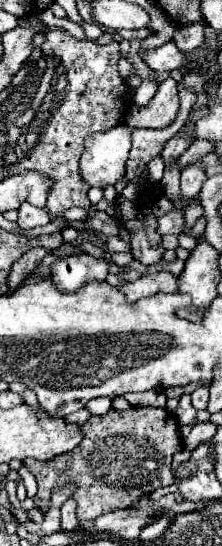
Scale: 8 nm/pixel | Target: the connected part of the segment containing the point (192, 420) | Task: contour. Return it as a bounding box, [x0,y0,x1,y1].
[175,394,199,426]

